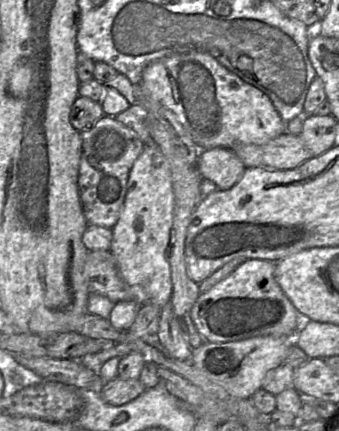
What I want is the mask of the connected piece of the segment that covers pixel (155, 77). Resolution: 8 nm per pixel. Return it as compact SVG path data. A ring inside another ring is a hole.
M204 52L174 54L150 63L143 71L140 89L174 113L199 151L214 148L233 150L238 145L265 144L286 131L286 123L264 92L245 82Z

